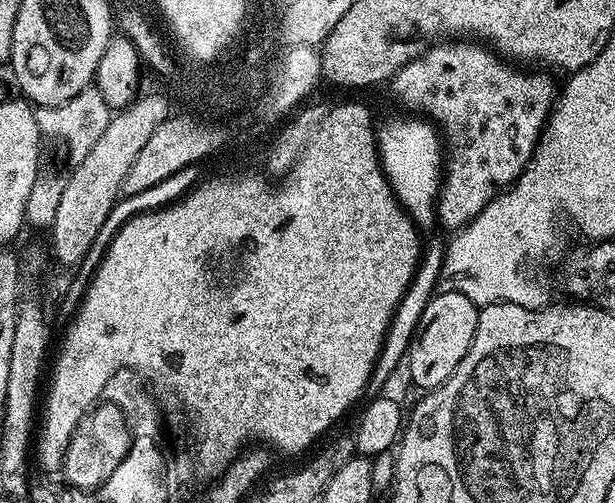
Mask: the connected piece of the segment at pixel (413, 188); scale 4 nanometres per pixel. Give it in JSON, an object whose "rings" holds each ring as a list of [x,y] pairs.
{"rings":[[[404,115],[396,117],[393,121],[382,124],[376,130],[376,149],[380,153],[380,165],[384,169],[386,179],[403,207],[409,219],[421,231],[437,228],[438,225],[438,198],[440,195],[440,182],[446,168],[446,153],[442,148],[442,137],[431,121],[419,115]]]}

